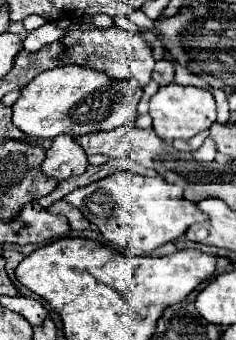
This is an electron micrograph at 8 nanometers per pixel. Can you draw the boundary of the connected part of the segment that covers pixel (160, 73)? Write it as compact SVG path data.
M157 61L155 69L153 69L153 81L157 81L161 87L173 83L173 75L175 75L175 67L169 61Z

